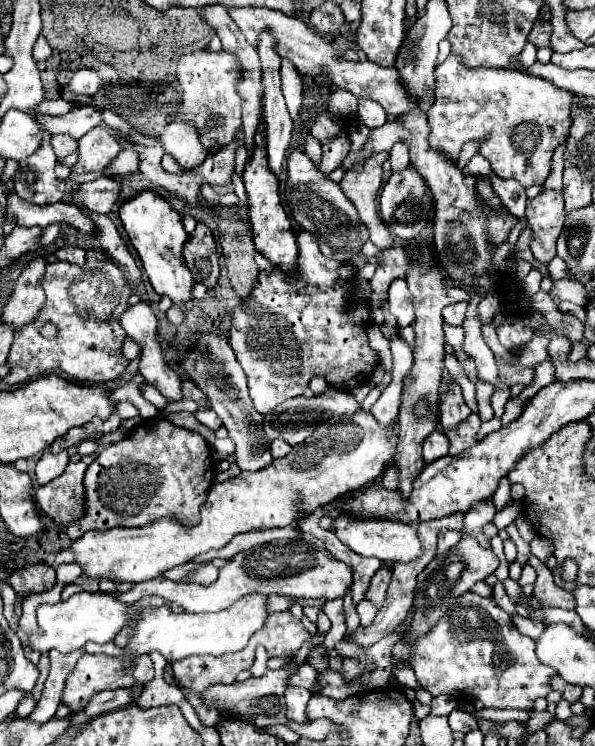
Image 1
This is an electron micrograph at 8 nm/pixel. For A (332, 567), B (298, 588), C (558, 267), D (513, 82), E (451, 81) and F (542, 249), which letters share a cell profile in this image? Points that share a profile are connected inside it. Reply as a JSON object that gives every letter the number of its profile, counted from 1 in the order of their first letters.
{"A":1,"B":1,"C":2,"D":3,"E":3,"F":4}

